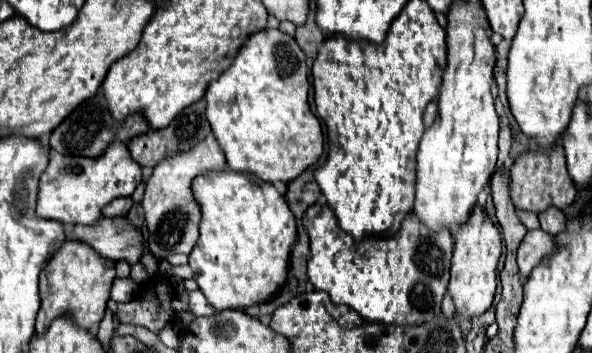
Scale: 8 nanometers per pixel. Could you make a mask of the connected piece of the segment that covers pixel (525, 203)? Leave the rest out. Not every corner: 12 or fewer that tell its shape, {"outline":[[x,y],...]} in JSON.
{"outline":[[562,148],[510,166],[516,210],[564,210],[576,198]]}

